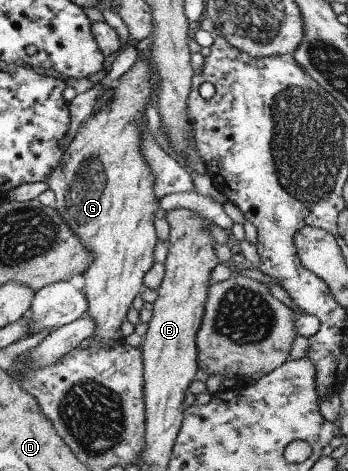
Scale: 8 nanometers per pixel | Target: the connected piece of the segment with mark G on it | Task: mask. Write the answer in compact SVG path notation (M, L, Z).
M137 57L129 69L116 79L111 89L112 93L106 102L79 124L76 135L62 155L60 164L43 181L54 193L52 207L55 207L94 257L91 265L82 273L83 295L88 303L85 315L92 319L95 326L93 341L107 347L123 340L123 335L119 332L120 323L125 320L126 311L135 295L139 295L144 289L142 277L152 266L153 246L157 241L153 230L153 219L156 218L153 216L153 205L157 202L154 194L154 175L140 150L143 112L148 102L154 103L155 93L147 60Z

